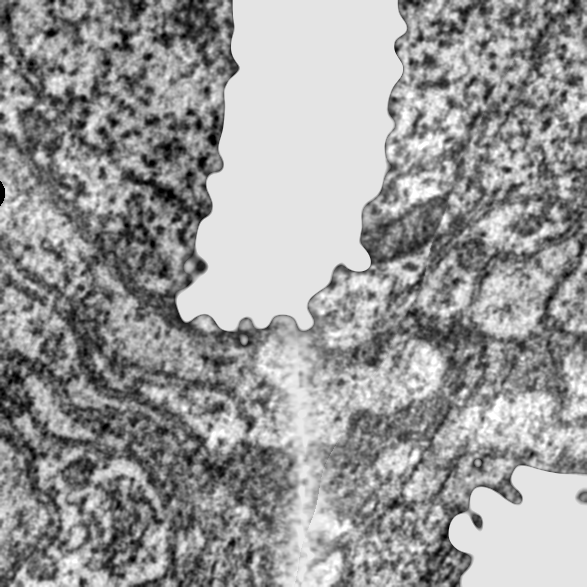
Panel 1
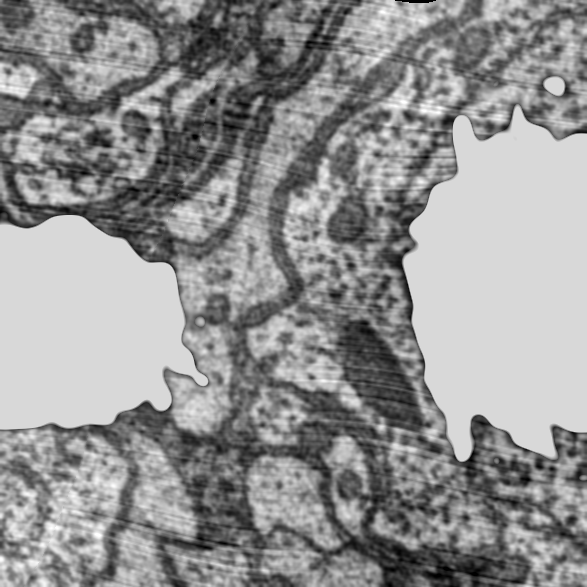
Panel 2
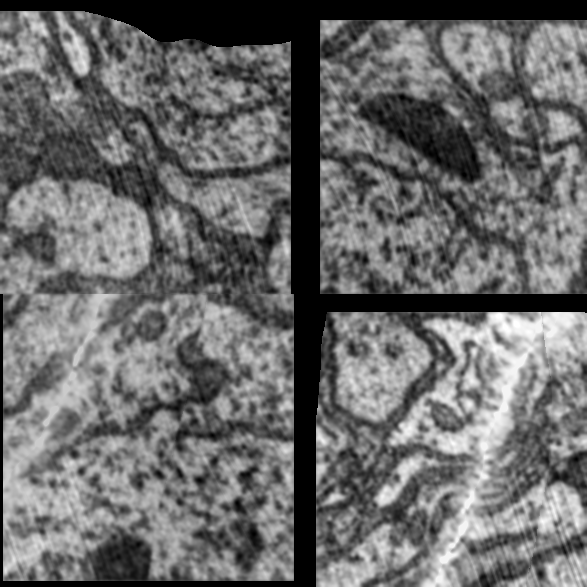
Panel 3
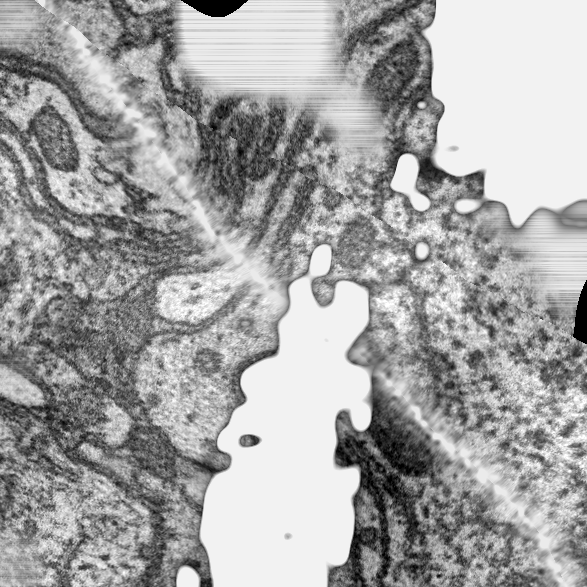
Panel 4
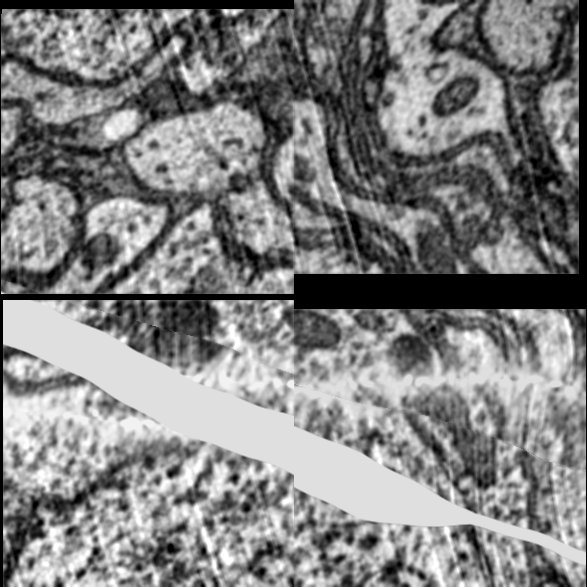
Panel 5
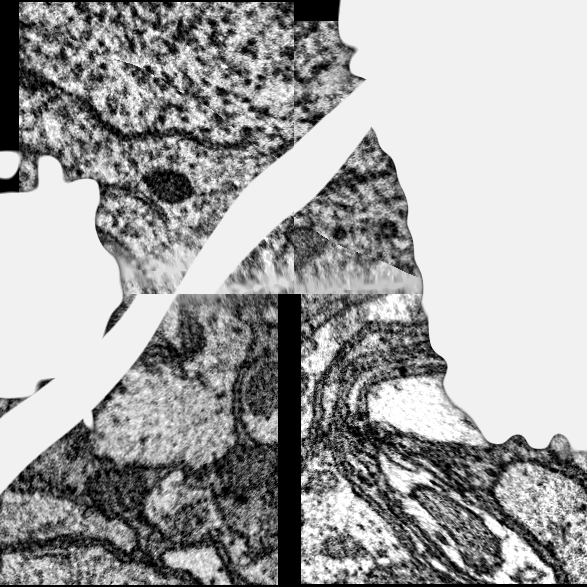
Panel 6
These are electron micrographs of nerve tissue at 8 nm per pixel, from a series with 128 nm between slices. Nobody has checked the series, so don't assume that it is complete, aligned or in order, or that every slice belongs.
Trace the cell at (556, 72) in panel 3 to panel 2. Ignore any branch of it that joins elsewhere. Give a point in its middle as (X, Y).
(278, 492)

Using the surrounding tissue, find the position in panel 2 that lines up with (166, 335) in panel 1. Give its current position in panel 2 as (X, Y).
(280, 162)

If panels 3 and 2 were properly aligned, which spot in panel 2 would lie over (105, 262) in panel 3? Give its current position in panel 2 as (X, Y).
(222, 390)

